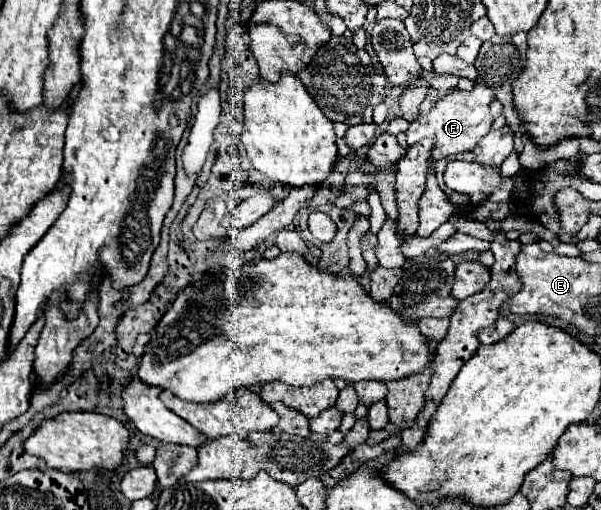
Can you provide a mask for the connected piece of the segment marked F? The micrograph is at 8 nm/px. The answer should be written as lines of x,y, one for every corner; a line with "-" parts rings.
474,84
474,88
470,92
452,90
452,92
444,94
442,98
438,98
434,102
434,106
428,114
420,116
418,120
414,120
410,124
410,128
406,130
408,142
412,144
414,138
432,138
434,140
432,160
434,162
438,162
450,154
456,154
456,152
474,150
474,146
478,146
478,142
491,130
492,114
488,108
490,100
494,100
494,92
484,84

